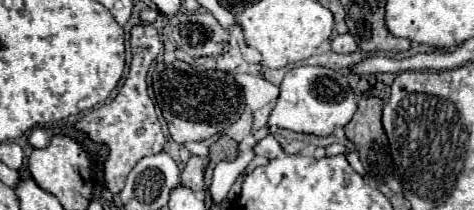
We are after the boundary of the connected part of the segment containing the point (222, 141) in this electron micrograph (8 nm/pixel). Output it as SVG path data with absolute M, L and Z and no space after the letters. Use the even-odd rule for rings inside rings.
M221 136L213 146L211 146L211 152L209 152L209 166L205 170L205 184L211 186L211 174L213 174L213 168L217 162L221 160L235 160L239 154L239 144L229 138L229 136Z

